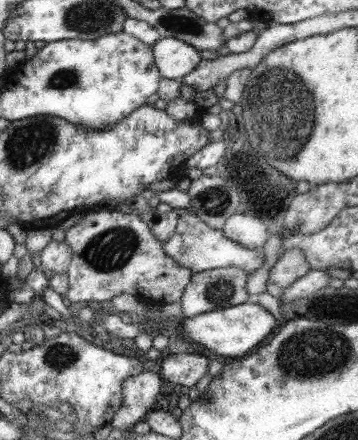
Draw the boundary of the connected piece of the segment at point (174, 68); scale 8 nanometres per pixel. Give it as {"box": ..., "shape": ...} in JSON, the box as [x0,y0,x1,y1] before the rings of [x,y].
{"box":[153,38,202,80],"shape":[[[160,38],[153,45],[154,62],[165,78],[180,80],[202,61],[200,51],[178,38]]]}

